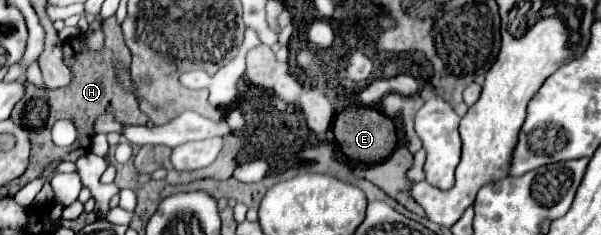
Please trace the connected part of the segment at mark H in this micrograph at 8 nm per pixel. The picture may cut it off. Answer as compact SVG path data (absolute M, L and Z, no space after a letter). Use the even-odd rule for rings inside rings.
M116 18L104 20L102 28L104 28L106 44L104 44L104 48L100 52L88 52L88 49L84 46L84 37L82 36L73 38L70 42L64 44L64 62L71 68L74 75L68 86L58 88L58 90L40 90L40 88L30 84L30 88L26 88L26 96L22 98L22 102L24 102L22 124L28 128L30 138L32 138L32 156L30 156L30 166L28 166L30 170L22 176L24 182L34 180L46 168L46 164L54 160L54 156L56 156L56 161L76 162L78 158L87 152L86 148L90 148L90 140L96 134L94 132L96 118L106 114L106 112L114 114L116 120L122 122L122 124L146 124L148 122L148 116L140 110L138 102L132 96L126 96L126 92L122 92L122 88L118 88L118 82L114 80L114 70L112 70L114 56L118 56L118 60L122 60L126 66L130 64L130 50L124 44L122 30L120 30ZM75 56L76 68L74 66ZM60 118L70 118L73 121L78 120L80 124L86 124L86 140L82 140L80 146L74 144L72 148L69 147L67 150L56 146L58 152L52 154L54 142L50 140L50 128Z

